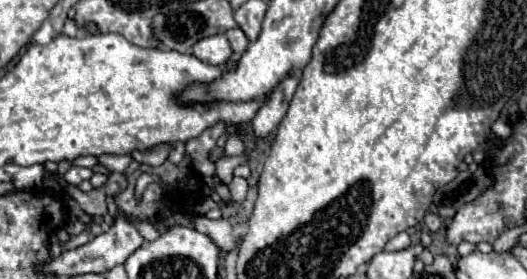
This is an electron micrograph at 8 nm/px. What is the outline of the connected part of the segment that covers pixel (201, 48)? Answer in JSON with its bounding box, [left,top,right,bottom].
[194,33,232,65]

